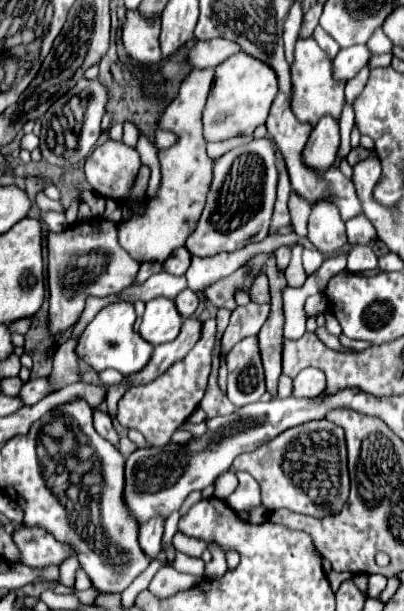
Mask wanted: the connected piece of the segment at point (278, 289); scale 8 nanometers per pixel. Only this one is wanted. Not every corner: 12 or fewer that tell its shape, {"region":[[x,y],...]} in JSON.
{"region":[[276,256],[266,264],[272,312],[262,326],[260,354],[266,390],[276,398],[282,374],[286,278]]}

